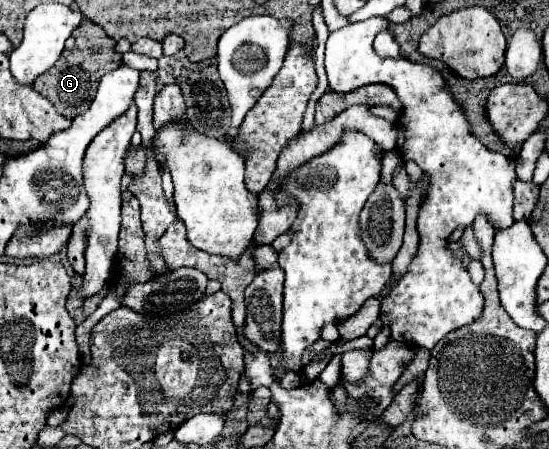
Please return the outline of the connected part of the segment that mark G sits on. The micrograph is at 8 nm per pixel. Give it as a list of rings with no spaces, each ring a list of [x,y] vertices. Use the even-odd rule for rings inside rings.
[[[82,19],[80,27],[74,29],[72,37],[76,39],[76,47],[64,51],[62,57],[56,61],[56,65],[48,69],[44,75],[40,75],[40,79],[36,79],[34,83],[34,89],[42,97],[46,97],[56,107],[56,111],[66,119],[74,119],[76,115],[84,113],[96,95],[100,77],[122,65],[122,55],[114,51],[116,43],[108,39],[108,35],[104,35],[104,29],[100,29],[96,23]],[[94,47],[98,47],[98,51],[94,51]]]

